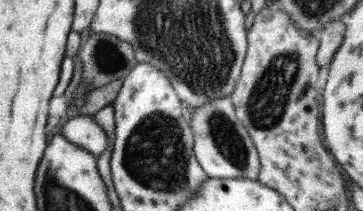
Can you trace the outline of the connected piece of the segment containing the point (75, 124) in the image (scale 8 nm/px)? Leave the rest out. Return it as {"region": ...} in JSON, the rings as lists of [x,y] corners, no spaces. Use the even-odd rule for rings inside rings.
{"region":[[[76,115],[62,123],[61,136],[69,143],[99,156],[107,147],[107,137],[103,129],[91,119],[91,115]]]}

